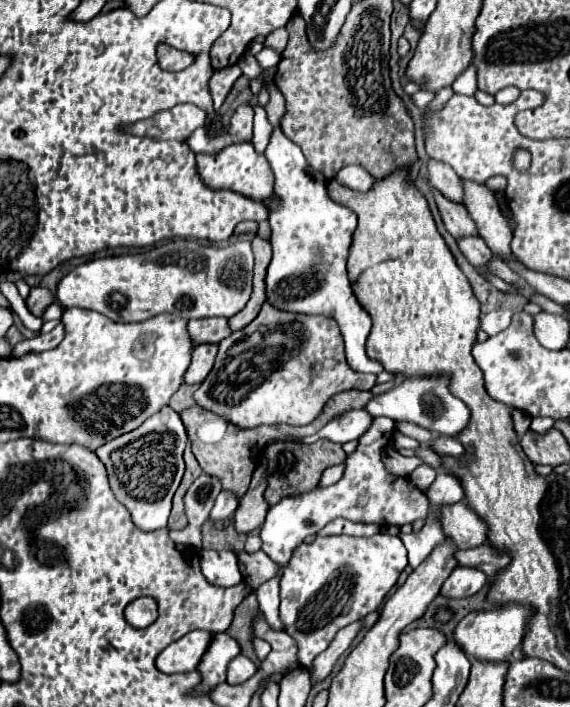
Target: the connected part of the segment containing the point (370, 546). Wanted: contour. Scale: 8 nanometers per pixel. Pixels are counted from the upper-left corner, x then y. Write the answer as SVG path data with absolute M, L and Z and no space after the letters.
M387 532L369 538L345 534L325 536L315 538L311 544L301 544L301 552L291 556L283 572L279 606L285 628L297 640L301 664L311 666L315 656L329 646L333 640L333 626L337 632L343 626L361 620L371 610L379 610L405 566L407 550L403 542Z

